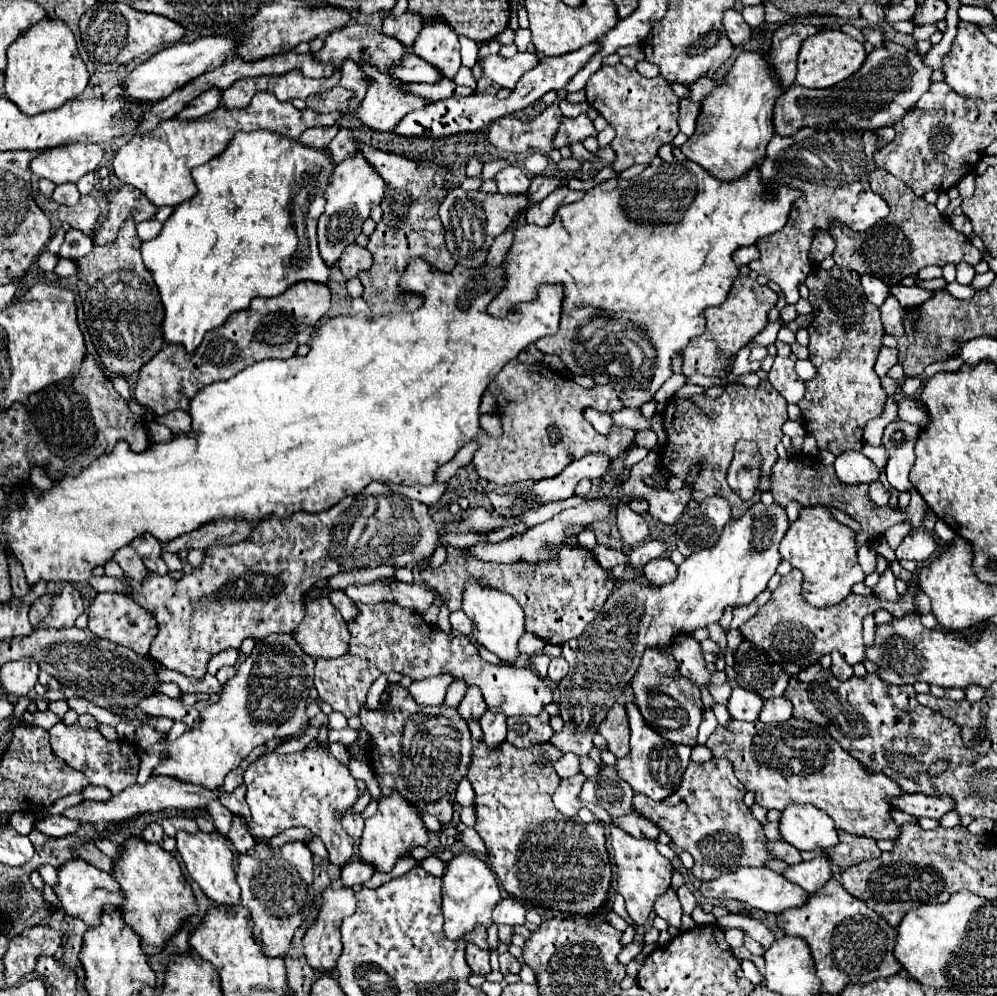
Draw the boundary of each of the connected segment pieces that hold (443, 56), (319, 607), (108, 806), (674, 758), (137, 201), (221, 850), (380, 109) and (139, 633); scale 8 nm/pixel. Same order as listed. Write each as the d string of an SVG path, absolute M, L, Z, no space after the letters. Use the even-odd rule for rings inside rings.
M437 16L423 24L413 44L413 54L437 66L449 80L453 80L457 70L461 68L457 34L453 28L449 28L449 24L443 18Z
M327 596L305 604L305 618L301 620L301 628L293 634L297 642L301 642L305 654L313 658L343 656L349 646L349 630L341 614L337 614Z
M155 776L149 778L145 786L133 784L129 788L125 788L121 794L111 796L109 802L93 802L93 800L85 800L69 810L63 812L63 816L73 818L73 820L81 820L81 822L95 822L95 824L103 824L103 822L119 822L119 820L127 820L133 818L141 812L157 812L157 810L165 810L165 808L179 808L179 810L193 810L193 808L205 808L209 798L217 796L217 792L205 790L203 786L195 786L191 782L183 782L179 778L171 778L171 776Z
M625 702L625 710L629 716L629 726L631 726L631 752L625 758L617 760L617 774L623 778L635 792L647 794L653 800L667 798L677 790L681 776L685 772L685 766L691 760L691 746L683 744L673 744L665 738L661 738L655 730L651 730L645 720L641 718L641 712L635 702Z
M111 178L101 180L101 194L107 202L107 214L99 230L95 230L93 242L97 246L107 246L117 238L119 228L127 222L127 218L133 214L133 222L139 224L143 220L153 220L157 214L157 206L137 188L121 184L113 188ZM139 208L137 212L133 212Z
M177 832L177 850L187 866L189 876L201 886L201 890L215 902L215 904L237 904L239 902L239 886L237 886L237 850L233 842L225 834L219 832Z
M361 66L361 68L371 78L367 96L361 102L361 108L355 112L365 126L381 132L393 130L405 114L429 104L423 96L405 92L403 86L407 86L407 82L391 78L389 74L375 70L375 66Z
M103 592L103 594L97 594L93 604L89 606L89 630L99 638L107 638L111 642L137 650L139 654L147 654L149 644L157 634L157 622L153 618L153 614L149 614L147 610L137 606L129 596Z

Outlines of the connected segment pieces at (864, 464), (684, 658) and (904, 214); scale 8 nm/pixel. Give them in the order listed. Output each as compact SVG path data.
M853 450L837 456L835 472L837 472L837 478L841 478L841 482L845 484L869 484L879 478L879 470L873 464L873 460Z
M679 634L671 646L669 652L673 654L673 658L679 664L679 672L683 676L687 676L689 680L693 680L697 686L705 686L709 684L709 672L705 668L705 660L699 648L699 642L689 636L689 634Z
M881 168L871 172L869 182L871 190L889 202L891 214L865 232L855 232L841 222L833 222L829 226L829 234L837 244L833 258L839 268L855 270L859 274L877 274L877 278L885 278L889 286L895 286L905 276L913 276L931 264L945 266L949 262L967 262L975 266L981 262L981 252L969 242L969 238L947 226L935 204L927 204L923 198L915 196L905 182Z

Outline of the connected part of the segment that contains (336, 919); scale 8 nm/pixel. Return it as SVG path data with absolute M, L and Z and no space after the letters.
M329 886L323 890L321 894L321 910L317 914L317 920L307 928L305 936L303 936L303 950L305 950L305 958L309 962L311 968L315 970L333 970L337 958L341 956L341 936L339 936L339 926L341 920L345 916L351 916L355 910L355 892L353 888L345 888L345 886Z

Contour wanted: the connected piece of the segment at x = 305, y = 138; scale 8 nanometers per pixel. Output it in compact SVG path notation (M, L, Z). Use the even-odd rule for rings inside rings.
M335 124L333 126L313 126L299 136L299 142L305 142L307 146L327 146L335 138L337 132L339 128Z

